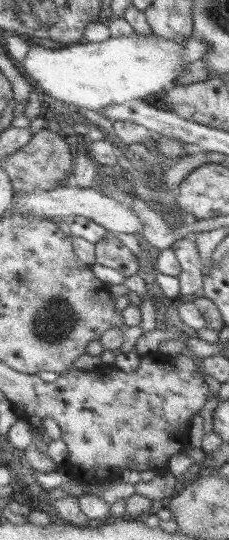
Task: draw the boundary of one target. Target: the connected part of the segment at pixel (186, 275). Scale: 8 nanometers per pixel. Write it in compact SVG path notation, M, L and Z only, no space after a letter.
M175 241L171 248L181 264L181 271L177 276L180 291L176 301L184 302L193 296L202 297L204 270L197 243Z

